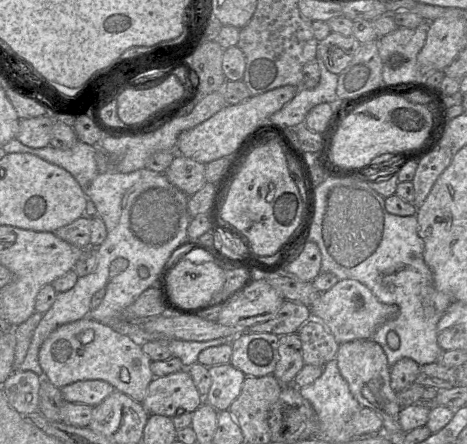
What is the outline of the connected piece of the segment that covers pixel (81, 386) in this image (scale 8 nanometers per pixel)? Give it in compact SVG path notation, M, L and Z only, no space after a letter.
M102 380L77 381L60 388L64 401L92 407L100 404L114 390L112 385Z

